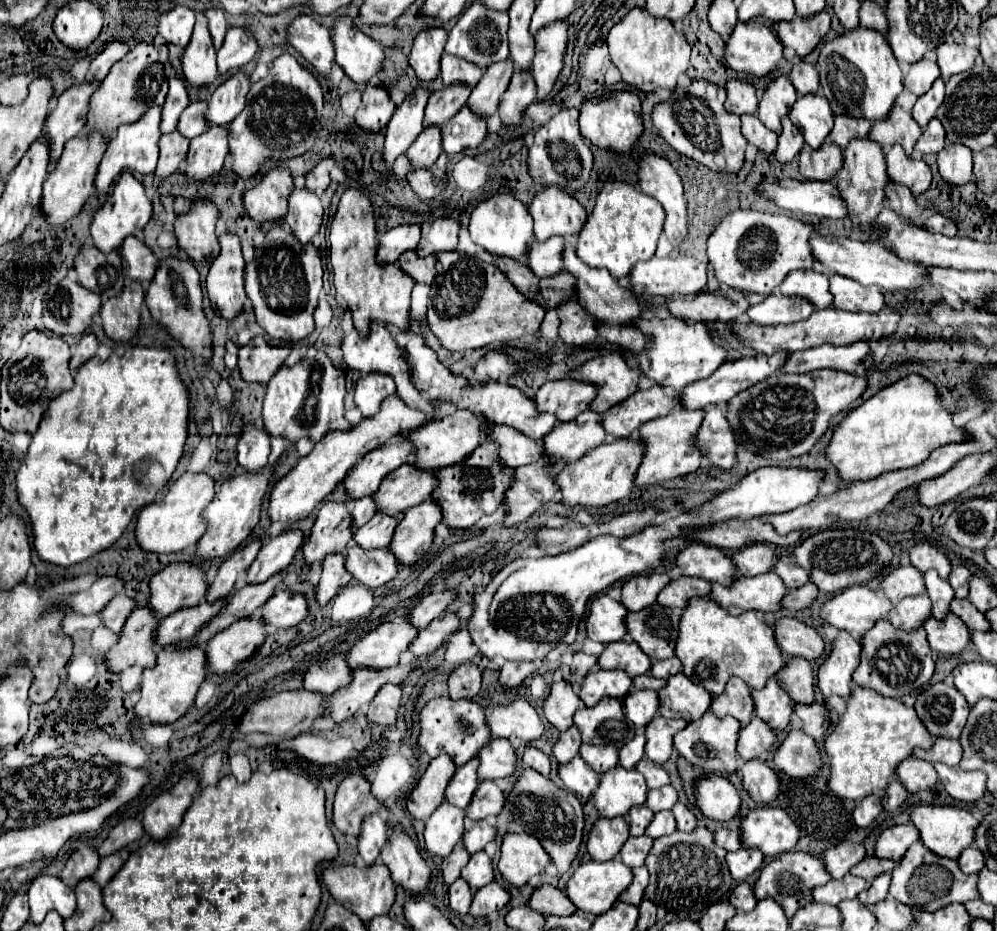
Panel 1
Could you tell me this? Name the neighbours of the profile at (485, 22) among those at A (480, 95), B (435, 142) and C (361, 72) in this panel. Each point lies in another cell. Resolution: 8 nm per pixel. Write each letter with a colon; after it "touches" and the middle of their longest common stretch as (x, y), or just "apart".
A: touches (496, 61)
B: apart
C: apart

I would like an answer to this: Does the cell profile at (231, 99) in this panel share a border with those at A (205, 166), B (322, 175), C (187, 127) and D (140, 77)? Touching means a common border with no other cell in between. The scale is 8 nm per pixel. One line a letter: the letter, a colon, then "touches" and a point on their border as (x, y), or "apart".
A: touches (218, 124)
B: apart
C: touches (205, 112)
D: apart

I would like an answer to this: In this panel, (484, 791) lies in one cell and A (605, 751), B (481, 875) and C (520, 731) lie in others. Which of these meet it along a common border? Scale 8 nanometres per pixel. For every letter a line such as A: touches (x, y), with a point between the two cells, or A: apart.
A: apart
B: apart
C: apart

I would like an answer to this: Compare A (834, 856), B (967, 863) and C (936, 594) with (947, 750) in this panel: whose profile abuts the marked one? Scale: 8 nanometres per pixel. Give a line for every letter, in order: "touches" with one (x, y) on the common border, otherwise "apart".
A: apart
B: apart
C: apart

